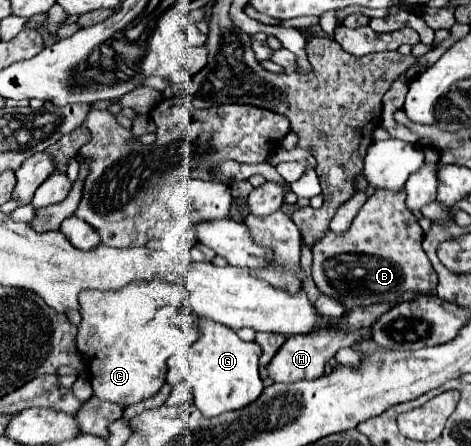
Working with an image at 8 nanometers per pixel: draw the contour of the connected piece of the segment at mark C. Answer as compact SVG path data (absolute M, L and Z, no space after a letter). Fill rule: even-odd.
M162 280L132 282L116 292L86 290L80 294L80 308L82 308L82 322L78 328L76 348L86 358L94 394L100 400L116 402L122 406L130 406L154 396L164 386L166 360L176 352L176 348L194 344L198 336L196 332L198 316L186 306L184 286L168 284Z

